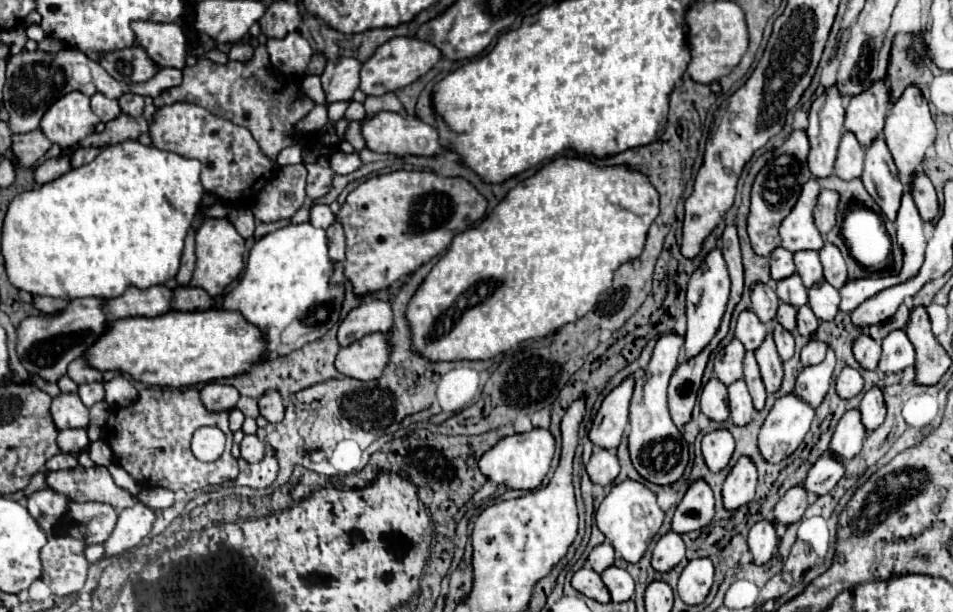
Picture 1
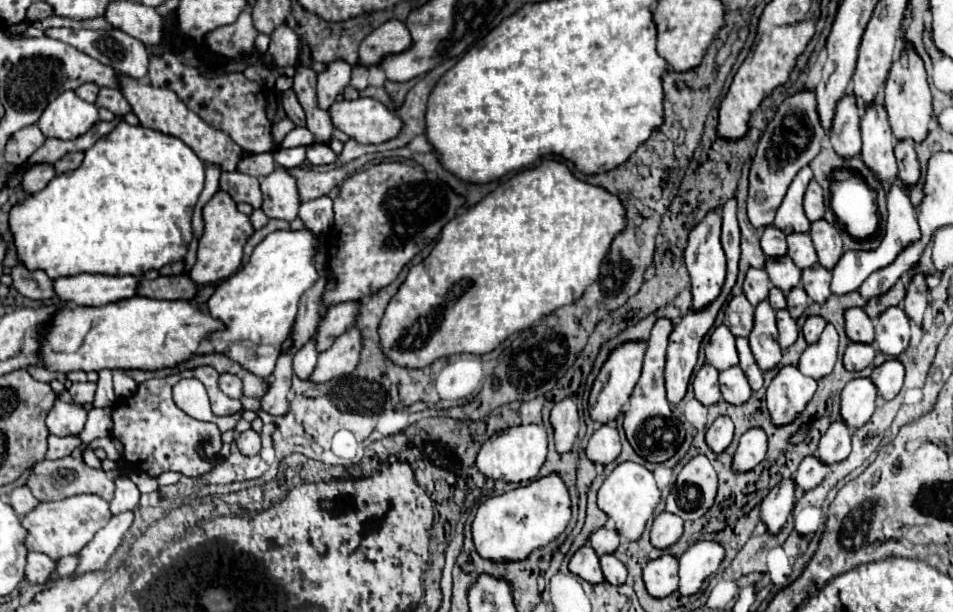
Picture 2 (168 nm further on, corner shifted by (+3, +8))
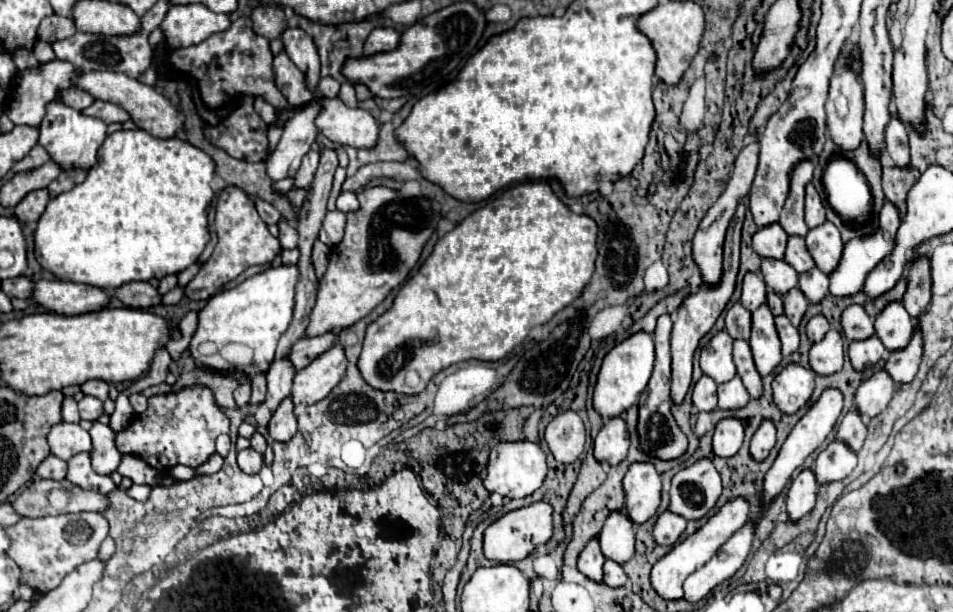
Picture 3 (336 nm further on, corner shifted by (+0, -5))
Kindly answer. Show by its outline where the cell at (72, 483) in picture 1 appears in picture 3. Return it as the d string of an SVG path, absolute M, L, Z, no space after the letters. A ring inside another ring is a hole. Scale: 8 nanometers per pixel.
M35 479L13 503L13 509L21 517L47 517L61 513L79 511L103 511L109 501L105 495L95 491L85 491L71 485L67 479L47 481Z

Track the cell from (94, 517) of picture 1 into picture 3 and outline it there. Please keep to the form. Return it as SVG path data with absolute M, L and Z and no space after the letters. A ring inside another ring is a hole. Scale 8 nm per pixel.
M67 513L41 519L19 519L19 523L7 527L7 535L11 539L7 555L21 569L19 583L33 587L35 593L47 593L55 589L75 567L95 559L107 533L109 523L101 513Z

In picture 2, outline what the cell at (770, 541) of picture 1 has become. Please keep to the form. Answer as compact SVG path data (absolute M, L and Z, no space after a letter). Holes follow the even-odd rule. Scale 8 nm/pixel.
M782 480L764 498L764 502L760 506L760 520L764 522L766 530L772 536L776 536L782 530L782 526L786 524L786 520L792 512L792 506L794 506L794 494L796 494L794 482Z

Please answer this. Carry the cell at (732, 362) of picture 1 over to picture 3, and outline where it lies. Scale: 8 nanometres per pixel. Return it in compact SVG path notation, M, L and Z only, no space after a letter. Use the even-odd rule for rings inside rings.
M725 329L713 335L711 341L701 349L699 365L705 375L715 379L715 383L725 383L737 375L731 351L733 351L733 339L727 335Z

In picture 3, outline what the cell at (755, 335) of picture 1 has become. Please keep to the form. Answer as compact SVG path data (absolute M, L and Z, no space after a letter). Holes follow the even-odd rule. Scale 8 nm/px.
M735 303L727 315L725 315L725 329L733 339L745 339L749 341L751 333L751 313L741 305Z

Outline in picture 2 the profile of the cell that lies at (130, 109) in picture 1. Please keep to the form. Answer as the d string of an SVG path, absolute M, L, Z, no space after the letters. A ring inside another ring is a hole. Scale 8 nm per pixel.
M100 88L96 106L104 106L104 108L108 108L110 112L114 112L118 116L124 116L132 110L128 100L124 98L124 94L120 90L112 90L112 88Z

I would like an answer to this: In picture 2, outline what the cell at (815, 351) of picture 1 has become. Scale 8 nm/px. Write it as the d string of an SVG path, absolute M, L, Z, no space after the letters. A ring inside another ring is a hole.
M810 316L810 318L806 320L804 328L802 328L802 334L804 334L806 342L808 342L808 344L816 344L816 342L820 340L820 334L822 334L824 326L826 326L826 320L824 320L824 318L820 318L820 316Z

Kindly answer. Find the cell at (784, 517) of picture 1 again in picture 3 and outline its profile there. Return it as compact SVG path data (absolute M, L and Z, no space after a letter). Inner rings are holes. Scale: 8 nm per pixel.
M835 439L819 453L815 459L815 475L819 483L829 483L829 481L841 481L845 479L857 465L857 455L847 447L847 443Z

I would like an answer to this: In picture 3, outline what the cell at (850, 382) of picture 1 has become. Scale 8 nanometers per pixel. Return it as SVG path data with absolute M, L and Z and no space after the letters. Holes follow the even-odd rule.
M871 335L871 339L851 341L849 345L849 357L857 371L863 371L865 367L873 367L883 355L885 355L885 347L877 335Z

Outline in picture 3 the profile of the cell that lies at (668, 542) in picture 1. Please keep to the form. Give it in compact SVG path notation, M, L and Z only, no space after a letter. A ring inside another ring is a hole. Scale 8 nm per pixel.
M665 511L659 515L659 519L653 527L653 537L659 545L673 545L683 535L685 525L687 525L687 521L681 515L675 515L673 511Z

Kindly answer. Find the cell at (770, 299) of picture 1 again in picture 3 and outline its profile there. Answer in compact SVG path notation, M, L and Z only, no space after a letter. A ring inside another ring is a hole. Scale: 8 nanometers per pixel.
M747 273L743 279L743 295L741 295L741 305L747 311L755 311L759 305L763 305L767 299L767 289L765 289L765 281L761 275L757 273Z

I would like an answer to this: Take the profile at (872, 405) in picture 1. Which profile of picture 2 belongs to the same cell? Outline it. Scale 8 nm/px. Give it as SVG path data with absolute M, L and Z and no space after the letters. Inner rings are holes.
M888 360L882 366L872 370L872 382L876 382L878 398L892 400L904 382L904 366L898 360Z

